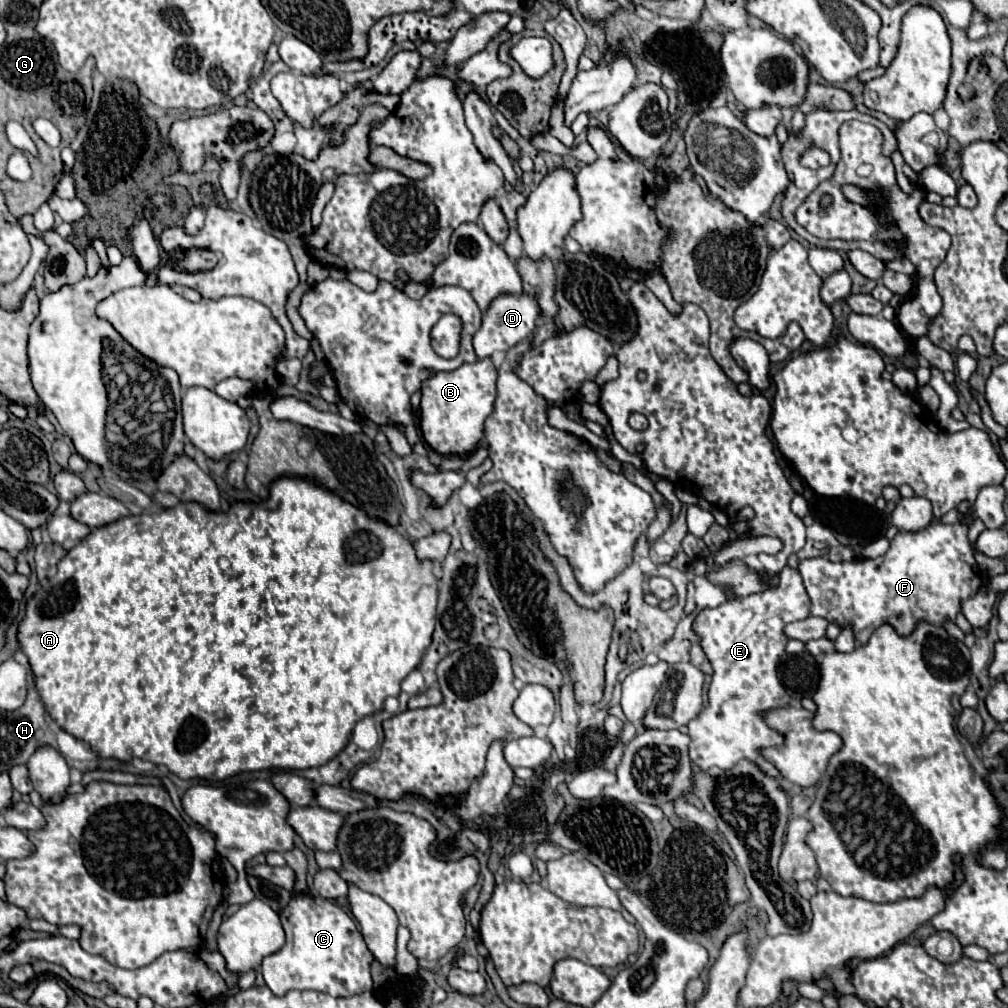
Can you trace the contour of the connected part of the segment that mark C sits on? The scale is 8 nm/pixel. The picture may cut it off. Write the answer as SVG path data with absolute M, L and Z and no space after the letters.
M293 894L291 902L279 912L279 916L287 942L261 964L265 984L275 996L285 996L289 990L319 990L337 998L355 996L373 988L369 966L375 958L345 908L321 896Z

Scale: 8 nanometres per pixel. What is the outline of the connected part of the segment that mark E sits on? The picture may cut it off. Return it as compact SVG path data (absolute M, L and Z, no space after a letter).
M789 566L781 570L781 582L777 588L763 590L759 594L751 594L745 598L731 598L719 604L717 608L705 608L697 614L693 622L693 632L701 638L701 648L713 666L713 680L709 686L709 706L699 714L699 718L687 724L689 738L691 738L689 756L695 766L699 768L717 766L721 770L729 770L737 762L747 758L747 760L753 760L767 776L773 776L777 780L781 778L777 768L761 756L761 748L783 744L783 736L765 724L763 714L773 708L791 706L791 696L785 692L783 684L777 678L777 664L779 664L779 658L785 654L785 644L789 640L783 628L785 624L803 620L807 616L809 616L809 594L805 592L801 574Z

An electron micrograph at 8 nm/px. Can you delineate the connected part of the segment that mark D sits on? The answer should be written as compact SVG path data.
M505 294L505 296L499 296L497 300L493 300L493 304L489 306L489 310L483 316L481 328L477 330L477 334L473 338L477 358L489 358L493 352L507 352L509 348L513 348L521 340L529 338L535 330L535 320L539 316L541 314L537 308L537 300L527 294L521 294L521 296Z

